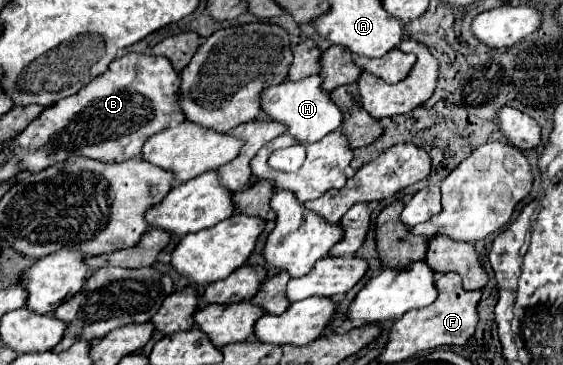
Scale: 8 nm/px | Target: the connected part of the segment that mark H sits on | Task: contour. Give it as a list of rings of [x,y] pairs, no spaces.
[[[319,75],[305,77],[301,81],[283,81],[261,93],[261,107],[273,121],[287,125],[287,131],[301,143],[313,143],[323,139],[327,133],[335,131],[343,123],[341,109],[331,101],[331,93],[321,87],[323,79]]]

